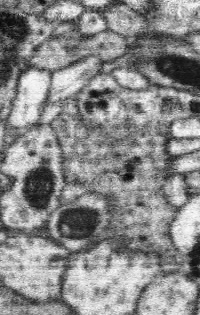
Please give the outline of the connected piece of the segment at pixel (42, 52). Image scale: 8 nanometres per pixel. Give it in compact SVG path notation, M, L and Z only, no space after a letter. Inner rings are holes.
M75 22L72 31L60 35L59 37L50 38L46 43L40 44L38 49L36 49L36 55L30 59L29 66L54 72L75 65L82 61L82 59L90 57L90 55L99 57L102 62L111 62L113 59L124 55L128 45L128 38L124 37L122 34L114 33L109 29L86 36L86 34L80 32L78 23Z

